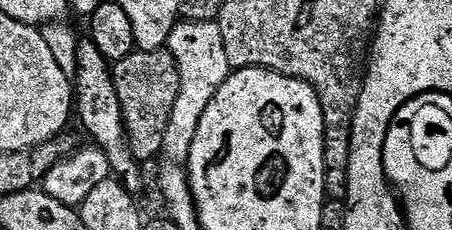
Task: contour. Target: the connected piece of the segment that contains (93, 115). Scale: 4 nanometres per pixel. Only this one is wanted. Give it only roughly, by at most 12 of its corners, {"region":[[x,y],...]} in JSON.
{"region":[[79,42],[77,118],[130,195],[146,187],[126,138],[111,64]]}

